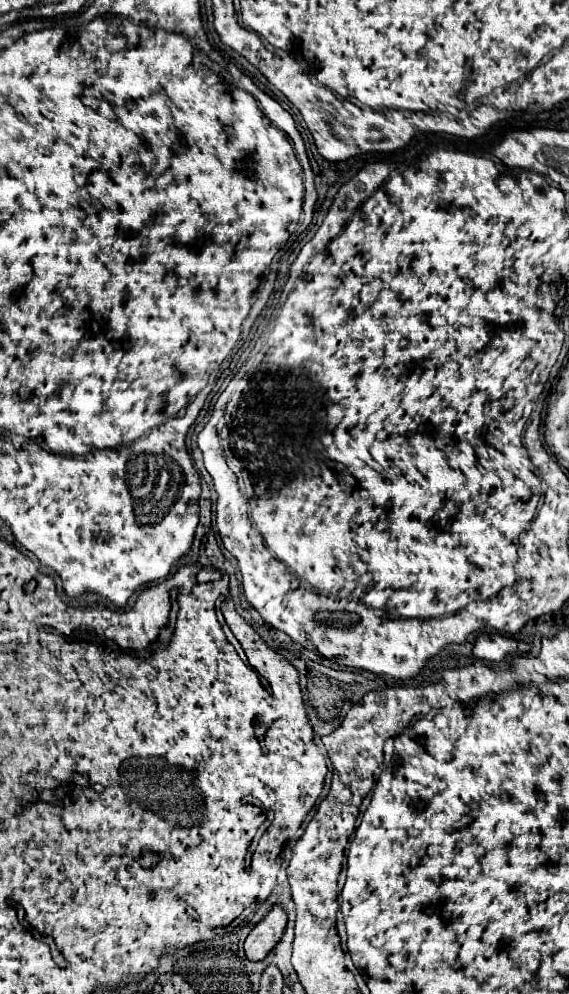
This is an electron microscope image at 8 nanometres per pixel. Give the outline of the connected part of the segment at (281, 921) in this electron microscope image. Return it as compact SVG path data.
M274 905L272 911L262 921L258 921L252 927L250 935L246 937L246 943L244 943L246 957L250 961L264 959L270 953L270 949L278 943L278 939L282 937L286 921L288 921L288 915L286 915L284 907Z

